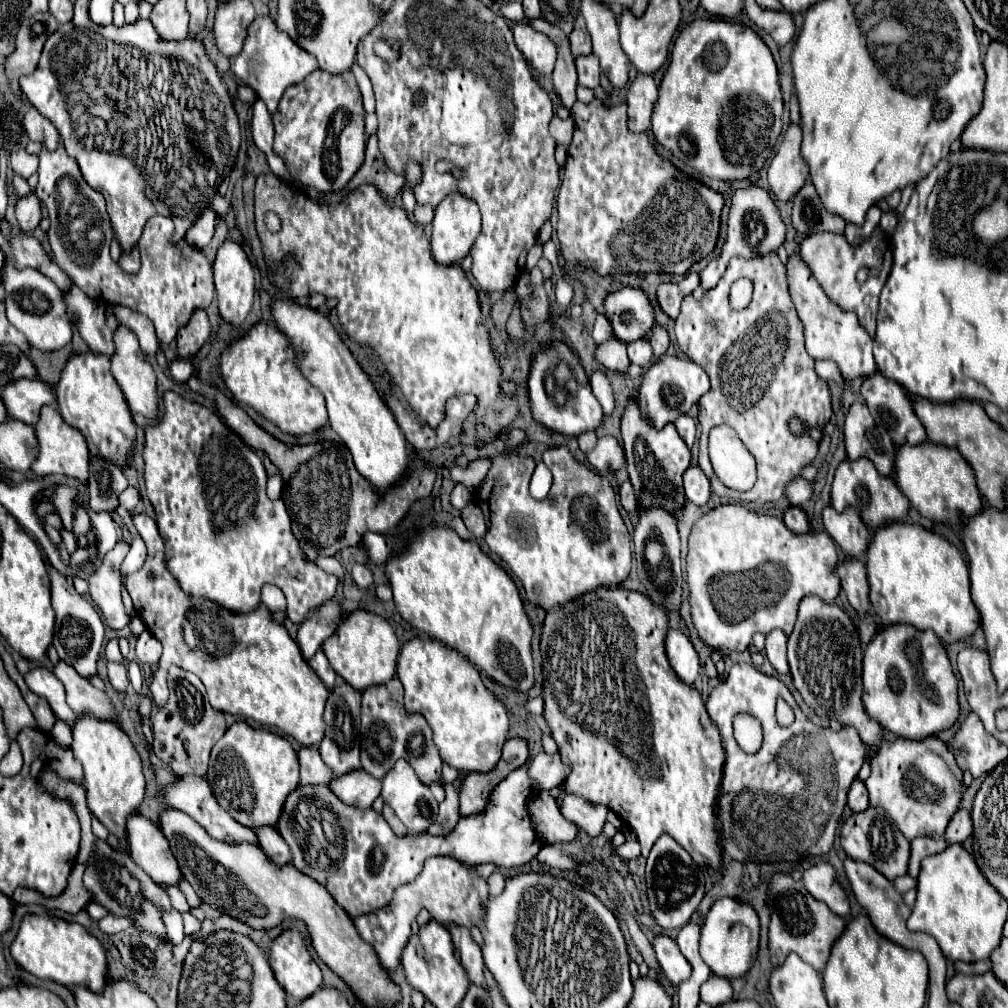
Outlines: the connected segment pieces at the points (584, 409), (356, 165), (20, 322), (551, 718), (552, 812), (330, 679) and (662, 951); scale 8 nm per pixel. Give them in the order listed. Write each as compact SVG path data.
M553 344L549 350L537 354L529 372L529 398L533 418L563 436L579 436L583 432L595 432L597 428L603 426L605 420L603 408L591 392L591 384L583 366L579 364L579 360L571 356L575 354L565 344Z
M315 70L301 84L287 88L277 114L273 114L273 126L277 126L273 150L285 162L293 180L321 194L347 188L363 164L367 144L365 110L351 72L333 76Z
M7 260L1 274L1 284L7 292L7 320L25 334L31 348L37 348L41 352L55 352L71 342L71 324L65 316L61 292L51 280L47 280L41 272L35 272L33 268L21 270L17 268L15 260Z
M601 586L593 596L597 600L571 600L565 606L549 610L541 632L543 716L563 762L569 766L563 790L617 812L637 832L643 858L649 856L659 836L669 834L697 864L717 868L721 852L719 836L715 834L715 806L725 752L701 694L697 688L683 684L669 666L665 654L669 610L653 604L645 594L625 588Z
M537 792L529 800L529 816L535 826L537 836L545 844L555 844L555 842L573 842L577 836L575 824L567 822L561 812L557 802L547 794L547 792Z
M321 650L309 660L309 666L321 678L321 682L331 690L333 684L335 684L335 670L329 666L329 662L327 662L327 658L325 658L325 654Z
M655 936L653 948L663 972L673 982L673 986L679 986L683 980L687 980L687 976L691 974L691 964L687 964L685 956L679 952L679 946L669 936Z

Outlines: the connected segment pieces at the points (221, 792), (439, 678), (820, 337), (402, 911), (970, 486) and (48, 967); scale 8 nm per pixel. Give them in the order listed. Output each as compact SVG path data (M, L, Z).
M235 722L225 736L215 744L211 752L211 762L209 762L209 772L207 780L215 792L217 802L221 808L239 824L247 828L261 828L261 826L275 826L279 820L279 812L285 804L285 798L289 792L293 792L295 786L299 786L299 762L297 762L297 752L293 750L291 742L275 732L267 730L255 730L245 722Z
M417 636L401 644L401 652L397 658L397 676L405 686L407 712L419 712L425 716L433 730L433 742L445 764L457 768L459 772L489 772L497 764L507 742L509 716L505 706L483 686L479 670L467 658L433 638Z
M799 252L791 254L787 262L787 280L789 280L789 292L797 306L799 318L805 326L805 346L807 352L817 360L835 360L843 378L853 380L857 376L869 376L875 372L875 360L873 360L873 338L859 326L857 316L853 312L845 312L833 304L821 284L815 280L813 272L807 268Z
M435 856L425 862L425 868L417 876L415 882L405 884L395 890L391 902L385 908L365 914L365 916L357 916L357 918L353 918L353 924L355 924L357 932L361 934L361 938L369 946L373 946L373 950L377 952L377 956L381 960L381 966L385 970L393 972L397 968L397 964L401 960L401 952L409 940L409 926L421 908L427 908L431 918L437 920L439 924L447 926L449 922L455 922L465 928L479 928L483 924L487 896L489 896L487 882L481 880L473 870L469 870L465 864L459 864L457 860Z
M901 444L895 454L895 482L909 498L911 506L929 520L959 524L959 516L973 516L983 508L983 498L975 486L975 474L959 450L927 444Z
M27 914L21 920L19 932L11 944L11 956L15 962L37 978L49 978L63 986L87 986L93 992L101 992L107 982L107 960L99 940L89 934L81 924L61 918Z

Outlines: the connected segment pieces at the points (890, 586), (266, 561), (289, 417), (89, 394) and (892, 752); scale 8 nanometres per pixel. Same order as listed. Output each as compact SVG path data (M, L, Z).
M905 522L885 524L877 528L867 548L867 578L869 578L869 600L875 616L883 626L911 624L919 630L933 630L941 642L957 642L973 636L979 628L979 610L971 600L969 568L961 552L945 538Z
M163 392L163 410L161 416L157 420L151 422L151 426L145 428L145 450L143 450L143 460L145 460L145 486L147 486L147 496L149 502L157 514L157 526L161 532L161 538L165 542L165 558L167 558L167 570L177 578L177 582L181 584L183 592L187 596L205 596L213 602L217 602L219 606L231 610L231 612L251 612L261 600L261 586L263 584L275 584L283 590L285 598L287 598L287 616L293 624L301 624L307 614L311 614L315 608L319 608L323 602L335 598L337 594L337 586L339 586L339 578L333 574L327 574L323 570L319 570L311 560L305 558L305 552L299 546L299 540L295 538L293 530L291 530L291 514L287 510L287 506L283 502L273 502L267 498L267 472L263 468L261 458L227 426L219 420L219 416L215 416L213 412L209 412L209 408L197 404L197 402L187 402L183 396L175 394L175 392Z
M255 324L243 338L223 350L221 378L239 404L251 406L283 432L303 436L327 424L325 398L301 376L289 340L271 324Z
M93 352L71 356L55 388L55 406L59 408L63 420L85 436L93 456L125 466L135 440L135 424L125 396L109 372L109 356Z
M929 736L921 742L907 738L897 738L891 744L883 742L881 750L871 762L871 776L865 780L865 784L869 790L869 804L873 808L883 806L885 812L895 820L899 832L909 842L913 842L917 836L945 836L947 824L951 822L955 812L961 810L961 800L967 790L967 786L963 784L963 772L949 754L947 744L935 736Z

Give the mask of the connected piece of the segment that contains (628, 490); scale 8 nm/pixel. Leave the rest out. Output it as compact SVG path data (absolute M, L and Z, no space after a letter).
M625 481L619 485L620 501L623 508L632 513L639 513L636 496L630 481Z

